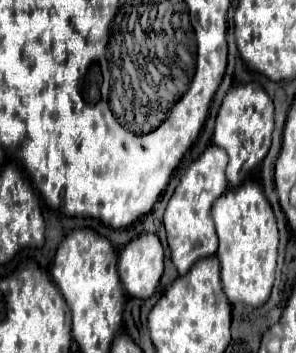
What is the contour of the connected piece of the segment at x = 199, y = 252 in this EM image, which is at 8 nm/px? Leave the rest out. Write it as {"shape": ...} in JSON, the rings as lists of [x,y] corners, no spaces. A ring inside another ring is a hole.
{"shape":[[[209,146],[195,162],[185,164],[183,178],[175,188],[175,194],[167,202],[165,230],[171,248],[171,260],[179,270],[179,276],[185,276],[197,260],[213,256],[217,252],[217,234],[211,218],[211,206],[229,186],[225,178],[225,166],[227,154],[221,148]]]}

